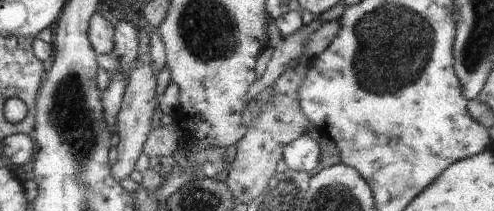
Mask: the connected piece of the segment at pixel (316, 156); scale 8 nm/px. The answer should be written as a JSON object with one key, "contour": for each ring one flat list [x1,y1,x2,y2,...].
{"contour":[[304,134,284,147,283,159,289,169,312,175,320,168,321,150,316,139]]}

